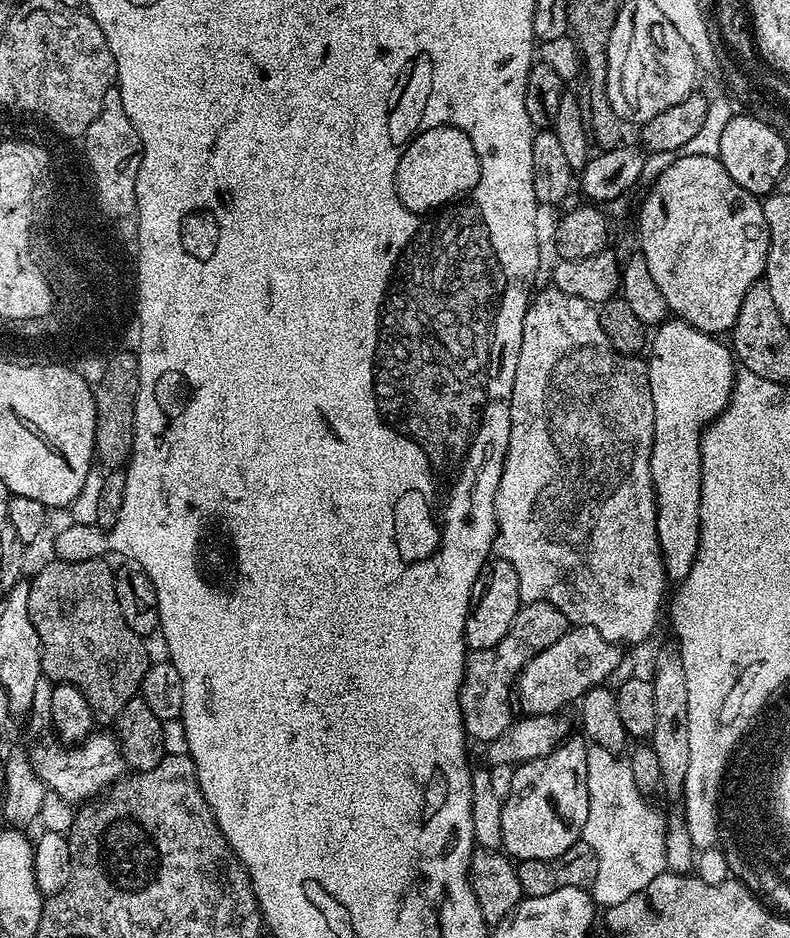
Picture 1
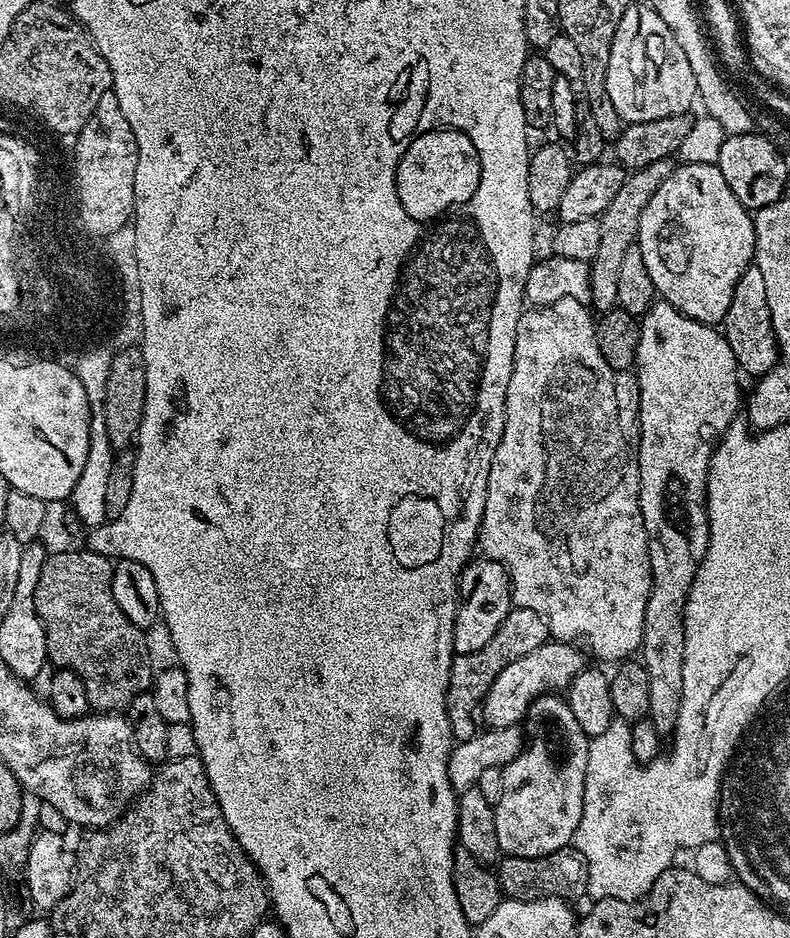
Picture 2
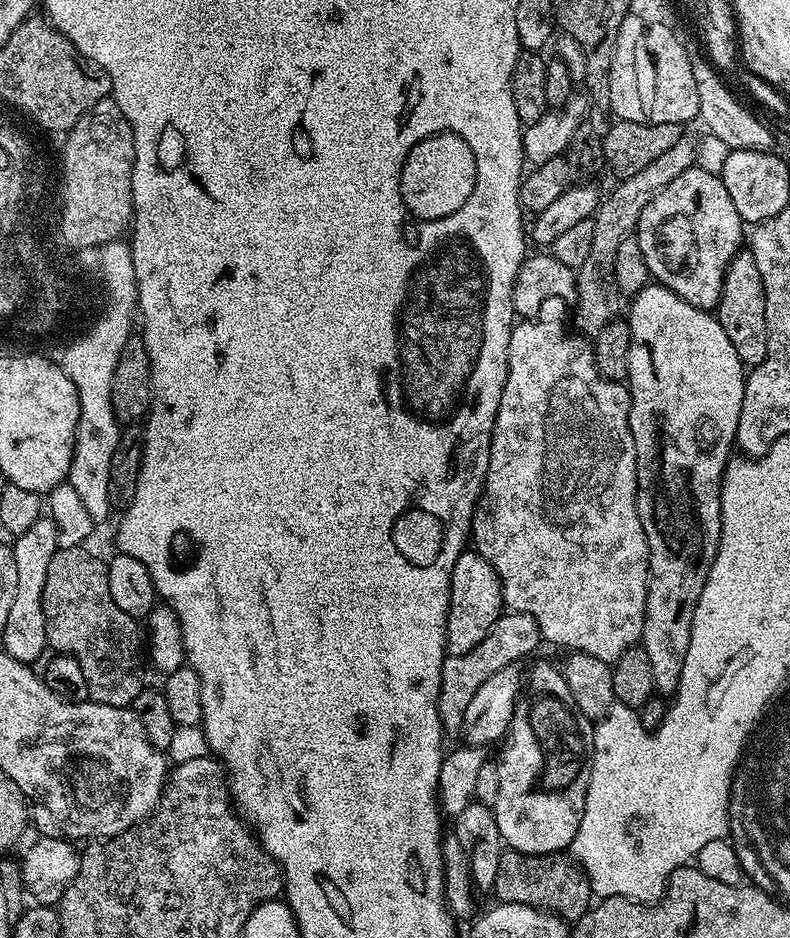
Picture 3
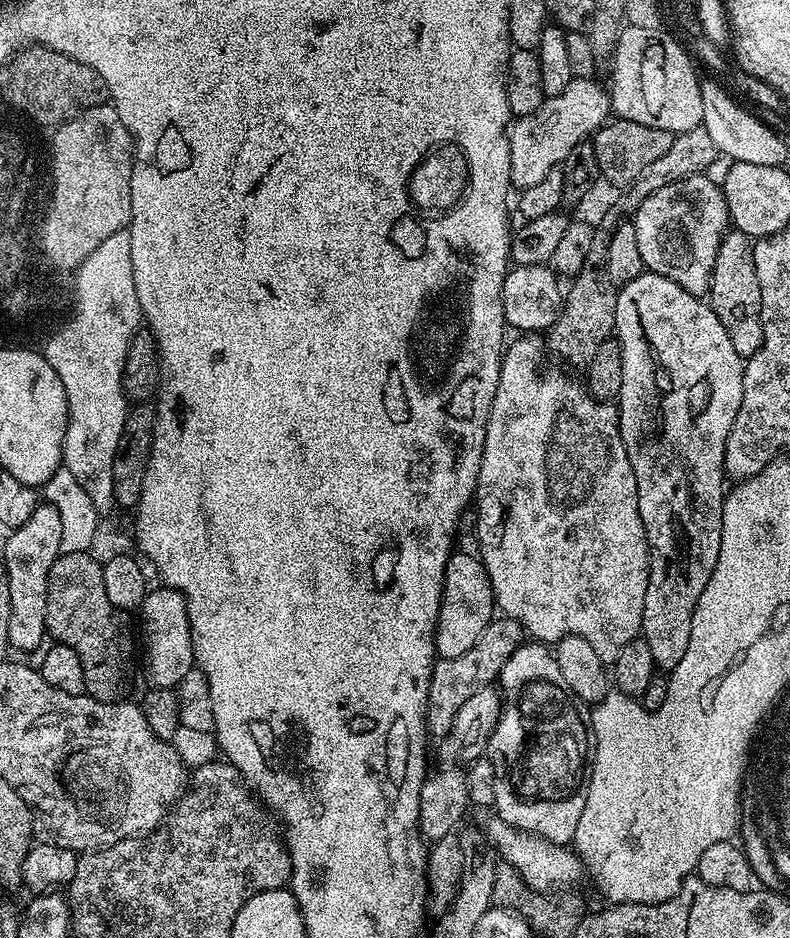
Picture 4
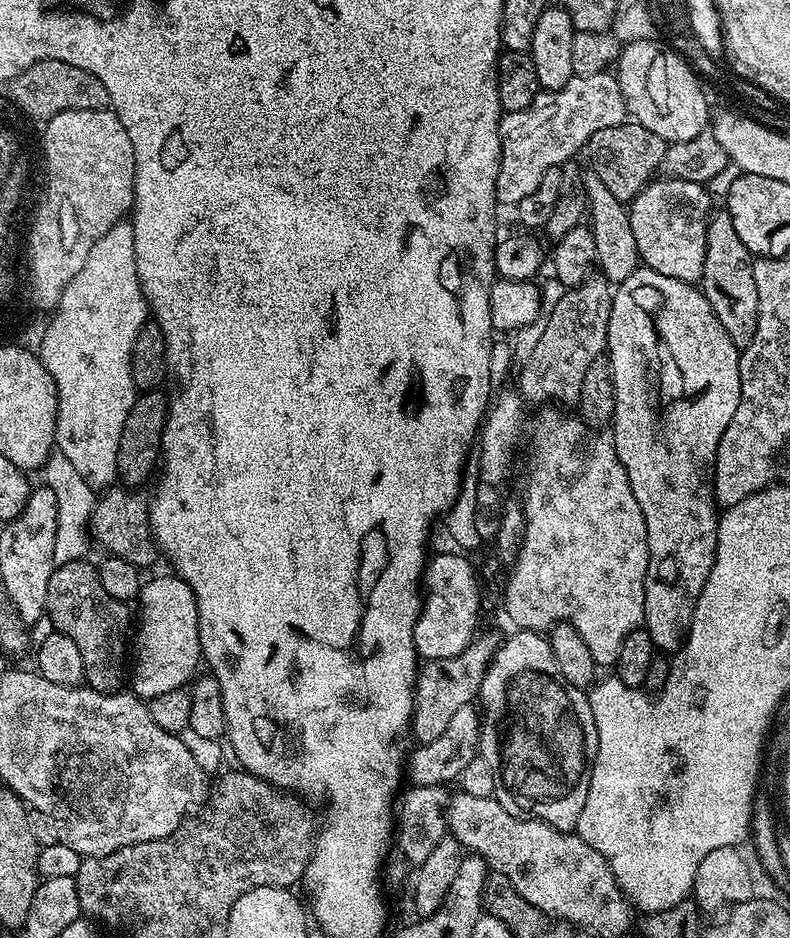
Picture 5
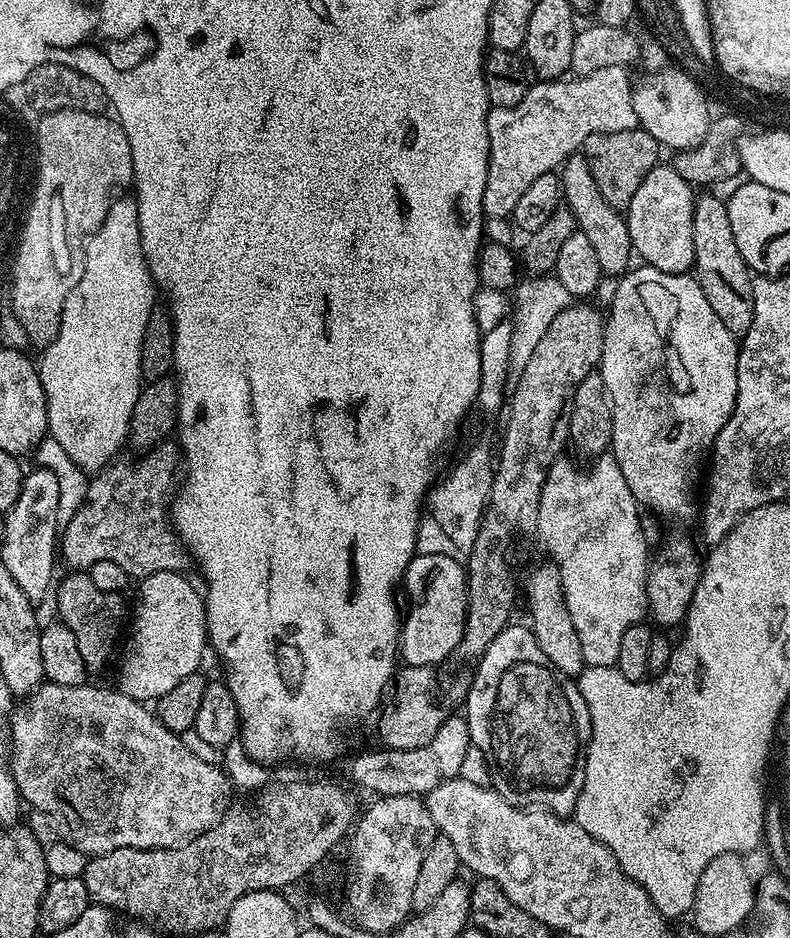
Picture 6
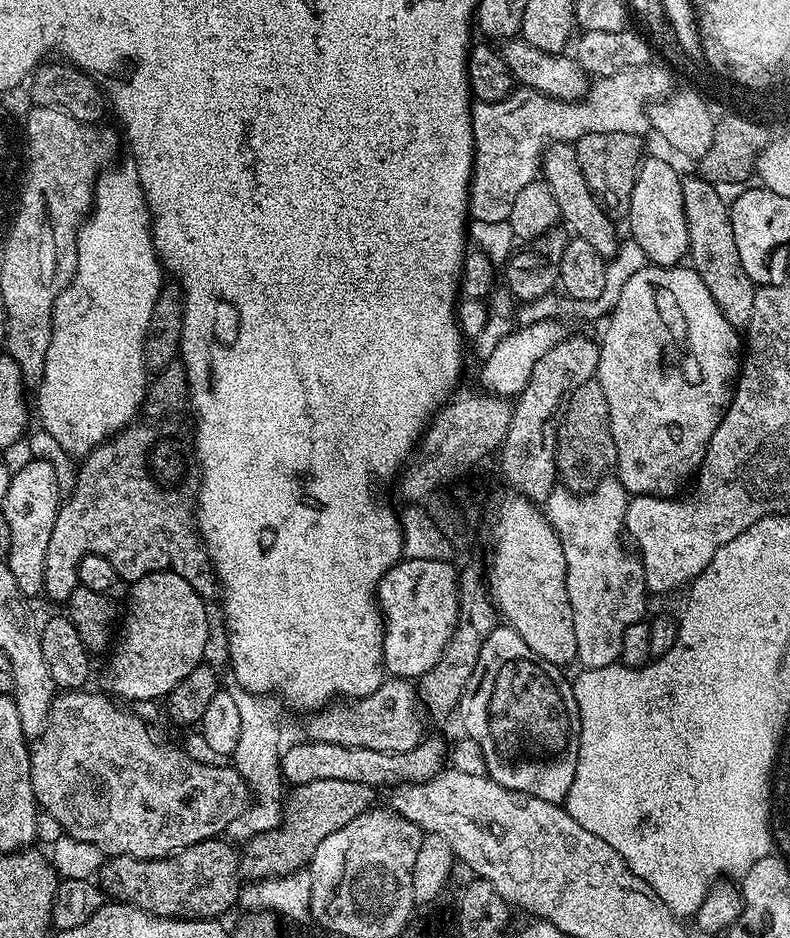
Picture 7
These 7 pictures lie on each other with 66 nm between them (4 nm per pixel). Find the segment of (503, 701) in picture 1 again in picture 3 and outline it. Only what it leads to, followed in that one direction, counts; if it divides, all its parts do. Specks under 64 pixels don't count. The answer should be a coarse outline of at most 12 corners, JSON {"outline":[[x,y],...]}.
{"outline":[[505,611],[486,638],[445,655],[436,712],[445,733],[490,674],[519,665],[542,637],[530,614]]}

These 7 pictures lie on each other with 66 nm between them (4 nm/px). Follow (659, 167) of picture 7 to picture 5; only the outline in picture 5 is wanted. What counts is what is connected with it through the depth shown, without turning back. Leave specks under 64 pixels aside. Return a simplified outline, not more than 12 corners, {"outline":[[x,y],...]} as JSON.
{"outline":[[656,178],[630,201],[643,267],[696,284],[713,197]]}

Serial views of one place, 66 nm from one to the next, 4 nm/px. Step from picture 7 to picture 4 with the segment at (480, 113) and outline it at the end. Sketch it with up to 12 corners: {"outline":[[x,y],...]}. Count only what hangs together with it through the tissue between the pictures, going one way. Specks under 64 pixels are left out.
{"outline":[[574,78],[509,123],[513,189],[542,182],[609,119],[609,89]]}

